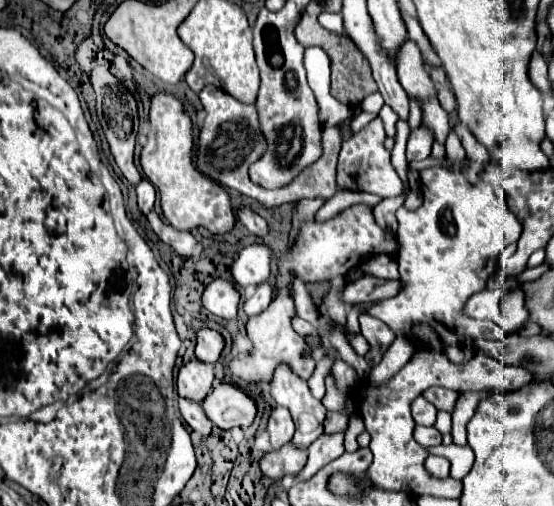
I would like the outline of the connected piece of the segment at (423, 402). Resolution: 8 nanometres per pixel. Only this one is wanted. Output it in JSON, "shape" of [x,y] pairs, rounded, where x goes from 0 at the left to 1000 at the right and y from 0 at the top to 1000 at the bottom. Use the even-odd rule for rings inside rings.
{"shape":[[[753,785],[745,792],[745,828],[749,836],[760,836],[760,840],[782,840],[785,836],[785,820],[789,820],[789,808],[785,800],[778,800],[771,789],[764,785]]]}

